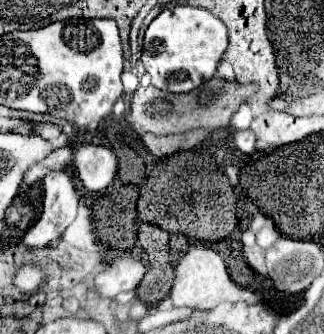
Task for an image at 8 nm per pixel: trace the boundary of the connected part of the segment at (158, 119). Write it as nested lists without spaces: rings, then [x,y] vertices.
[[[212,78],[208,80],[206,84],[202,84],[200,88],[188,92],[188,94],[172,94],[172,92],[164,92],[164,90],[158,90],[154,86],[148,86],[148,88],[138,88],[134,94],[126,94],[126,102],[130,102],[130,110],[126,114],[126,120],[132,124],[132,128],[136,132],[152,132],[152,134],[158,134],[158,136],[168,136],[168,134],[180,134],[180,132],[188,132],[192,128],[210,128],[210,126],[228,126],[232,114],[238,110],[240,104],[246,102],[246,98],[250,98],[252,94],[256,92],[256,88],[248,86],[244,88],[242,84],[228,84],[220,78]]]

